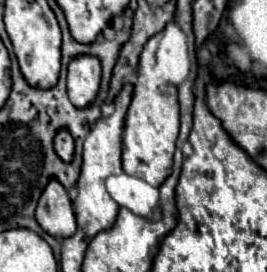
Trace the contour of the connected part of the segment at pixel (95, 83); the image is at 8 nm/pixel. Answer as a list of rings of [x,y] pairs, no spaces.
[[[82,55],[72,59],[72,63],[68,65],[68,95],[70,101],[84,109],[88,107],[100,89],[100,61],[92,55]]]

